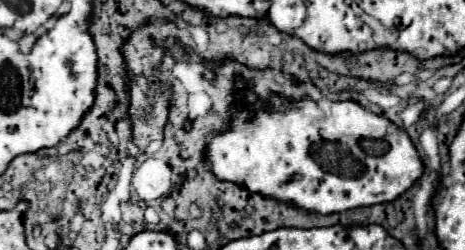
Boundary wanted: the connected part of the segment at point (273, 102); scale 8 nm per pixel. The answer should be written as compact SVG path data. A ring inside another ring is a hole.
M237 74L233 78L233 84L237 96L231 106L229 128L213 134L207 140L203 156L217 180L239 184L239 188L259 192L261 196L275 196L275 200L287 200L287 204L299 204L303 212L335 214L361 206L391 202L399 198L423 172L423 164L407 132L397 128L389 118L373 114L353 100L331 102L327 110L321 110L319 104L309 96L301 100L291 100L271 92L267 98L257 98L255 102L249 102L245 100L245 78ZM363 140L383 140L383 144L387 144L387 152L383 152L383 156L371 156L371 152L363 148Z

